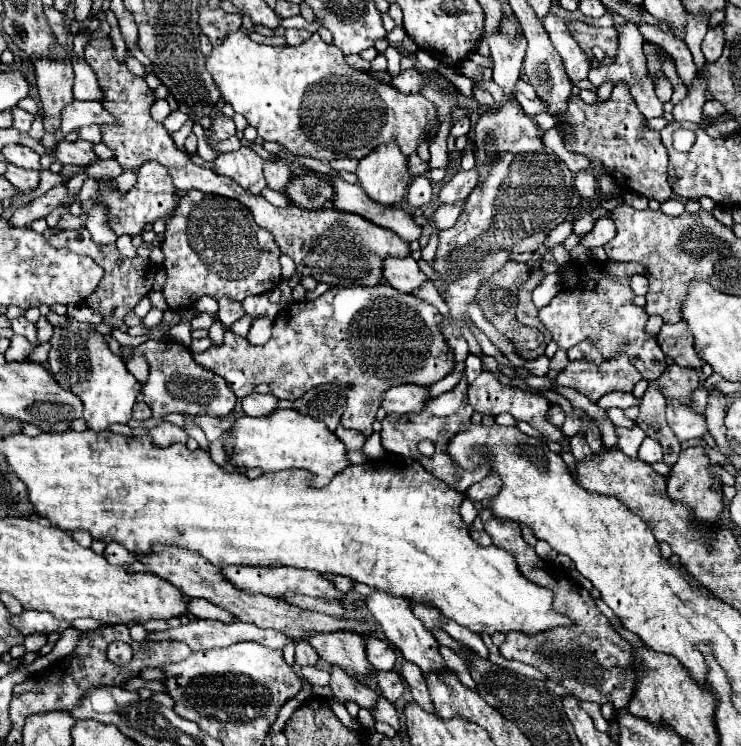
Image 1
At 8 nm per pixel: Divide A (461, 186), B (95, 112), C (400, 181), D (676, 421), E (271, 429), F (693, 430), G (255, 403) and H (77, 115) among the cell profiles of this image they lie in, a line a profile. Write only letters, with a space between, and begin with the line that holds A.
A
B H
C
D F
E
G

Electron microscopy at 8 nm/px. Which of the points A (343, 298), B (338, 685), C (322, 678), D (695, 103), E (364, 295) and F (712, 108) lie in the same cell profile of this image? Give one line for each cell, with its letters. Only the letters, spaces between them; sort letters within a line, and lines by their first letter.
A E
B
C
D
F

